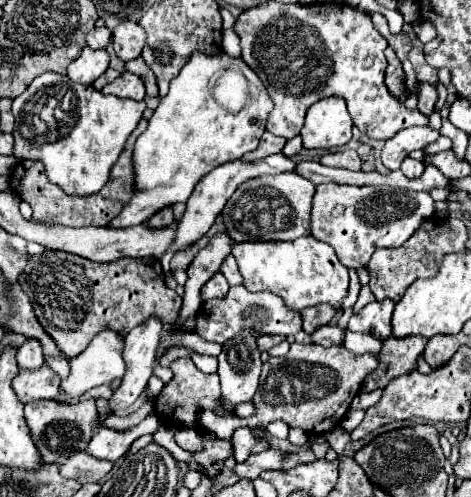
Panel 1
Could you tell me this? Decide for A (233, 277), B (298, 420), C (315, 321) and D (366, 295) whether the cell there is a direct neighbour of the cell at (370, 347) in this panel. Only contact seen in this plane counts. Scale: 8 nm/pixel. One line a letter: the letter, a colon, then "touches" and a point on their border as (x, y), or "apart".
A: apart
B: touches (357, 353)
C: apart
D: apart

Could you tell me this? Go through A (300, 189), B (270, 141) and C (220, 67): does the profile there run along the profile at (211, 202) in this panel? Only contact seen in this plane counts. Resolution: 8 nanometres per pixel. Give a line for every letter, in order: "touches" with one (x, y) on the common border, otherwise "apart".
A: touches (254, 177)
B: touches (259, 159)
C: touches (208, 174)

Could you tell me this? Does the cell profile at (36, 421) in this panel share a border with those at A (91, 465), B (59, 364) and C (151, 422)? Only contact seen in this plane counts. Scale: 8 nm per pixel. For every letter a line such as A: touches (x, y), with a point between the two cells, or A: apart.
A: touches (72, 455)
B: apart
C: touches (91, 437)

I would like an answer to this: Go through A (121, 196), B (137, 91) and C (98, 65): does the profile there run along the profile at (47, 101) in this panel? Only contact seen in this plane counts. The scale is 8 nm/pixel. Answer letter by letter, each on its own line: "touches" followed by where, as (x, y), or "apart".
A: touches (60, 187)
B: touches (120, 97)
C: touches (76, 82)

